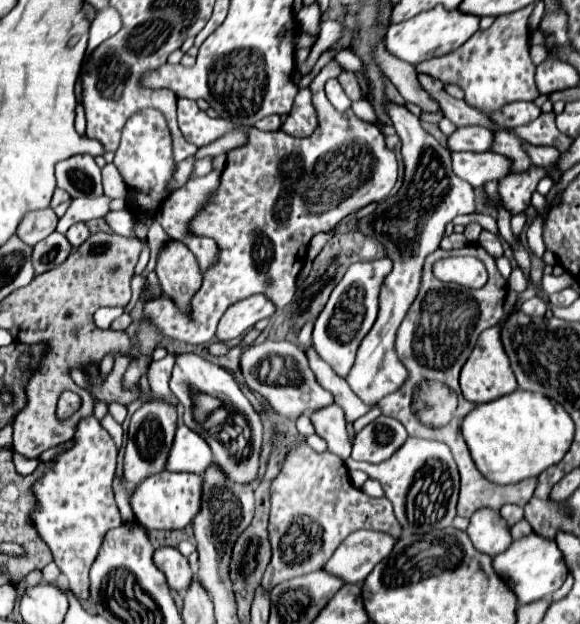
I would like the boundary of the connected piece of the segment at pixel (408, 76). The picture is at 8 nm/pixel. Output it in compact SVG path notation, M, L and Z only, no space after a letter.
M379 46L379 50L377 50L377 62L379 62L383 74L395 84L399 94L405 98L405 102L417 104L423 112L441 112L439 102L433 100L417 82L415 66L405 64L403 60L397 60L383 46Z

